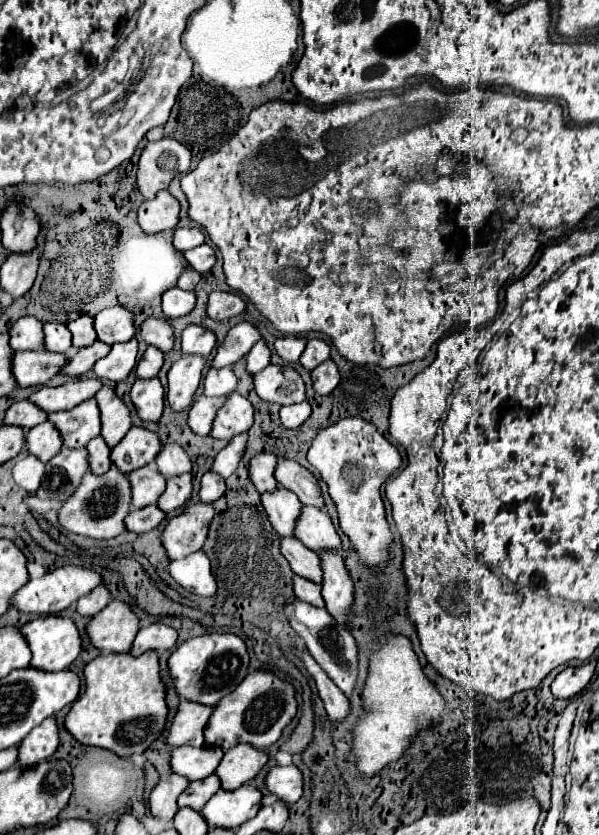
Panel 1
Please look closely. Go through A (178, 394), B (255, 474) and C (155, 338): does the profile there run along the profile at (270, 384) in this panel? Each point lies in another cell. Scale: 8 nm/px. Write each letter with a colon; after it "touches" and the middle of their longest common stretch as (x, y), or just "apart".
A: apart
B: apart
C: apart

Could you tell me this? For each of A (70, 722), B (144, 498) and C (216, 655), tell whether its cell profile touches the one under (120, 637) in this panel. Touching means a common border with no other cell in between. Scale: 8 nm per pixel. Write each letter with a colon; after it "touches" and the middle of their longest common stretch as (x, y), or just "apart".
A: touches (114, 652)
B: apart
C: apart

